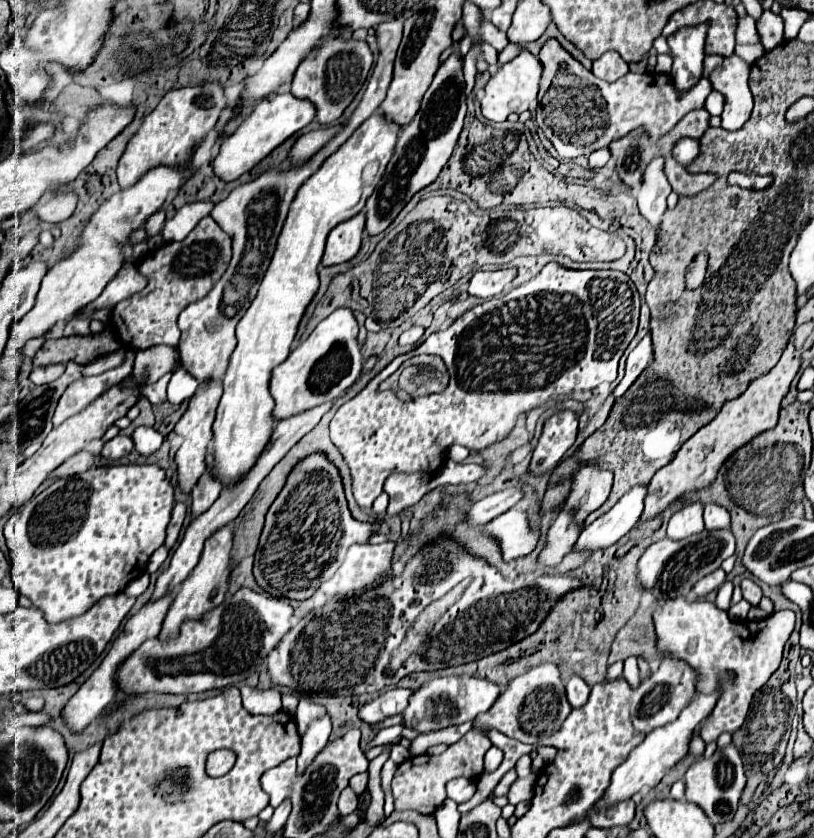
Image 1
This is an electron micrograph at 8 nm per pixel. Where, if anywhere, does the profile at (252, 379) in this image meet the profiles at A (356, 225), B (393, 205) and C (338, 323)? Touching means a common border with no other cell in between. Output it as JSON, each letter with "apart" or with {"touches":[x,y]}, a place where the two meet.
{"A":{"touches":[332,229]},"B":{"touches":[385,168]},"C":{"touches":[269,385]}}

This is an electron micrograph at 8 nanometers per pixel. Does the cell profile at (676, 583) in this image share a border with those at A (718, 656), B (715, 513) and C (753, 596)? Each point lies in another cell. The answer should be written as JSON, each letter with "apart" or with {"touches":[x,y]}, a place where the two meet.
{"A":{"touches":[675,597]},"B":{"touches":[716,529]},"C":"apart"}

